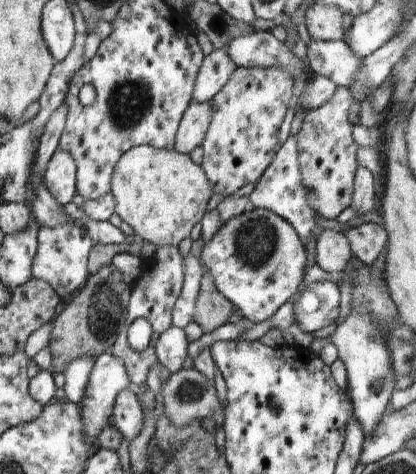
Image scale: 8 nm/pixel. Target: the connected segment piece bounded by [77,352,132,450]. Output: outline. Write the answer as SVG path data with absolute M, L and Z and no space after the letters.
M104 353L95 358L91 373L88 379L88 386L84 391L82 400L78 402L78 406L84 406L84 418L86 422L87 438L91 439L91 446L96 446L98 450L97 438L102 429L110 424L111 417L114 414L115 402L118 394L124 389L132 386L130 384L130 374L123 365L123 360L116 358L112 353Z

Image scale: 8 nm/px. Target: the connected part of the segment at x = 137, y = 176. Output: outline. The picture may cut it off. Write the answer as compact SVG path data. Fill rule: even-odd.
M146 144L127 146L122 160L111 177L111 192L115 212L130 224L135 234L155 246L175 247L190 236L192 227L205 215L206 204L213 192L206 173L187 154L157 149Z

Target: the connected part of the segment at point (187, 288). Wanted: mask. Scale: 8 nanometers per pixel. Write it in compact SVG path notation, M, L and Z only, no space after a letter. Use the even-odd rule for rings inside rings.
M190 254L184 261L184 280L180 296L176 299L171 314L172 325L183 329L187 324L193 322L193 312L196 304L196 297L200 290L201 278L204 270L202 270L202 262L200 258L193 257Z

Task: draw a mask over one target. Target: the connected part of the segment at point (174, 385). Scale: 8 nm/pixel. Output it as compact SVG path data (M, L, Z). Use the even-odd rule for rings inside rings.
M194 367L191 369L182 368L178 372L172 373L164 387L162 387L161 392L165 415L176 426L186 426L194 419L202 422L204 419L212 419L215 426L222 427L224 406L220 403L220 399L218 399L214 383Z

